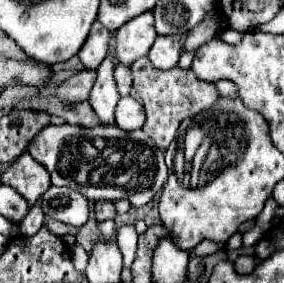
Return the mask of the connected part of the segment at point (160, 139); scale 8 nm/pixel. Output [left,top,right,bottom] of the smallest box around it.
[130,57,220,149]

